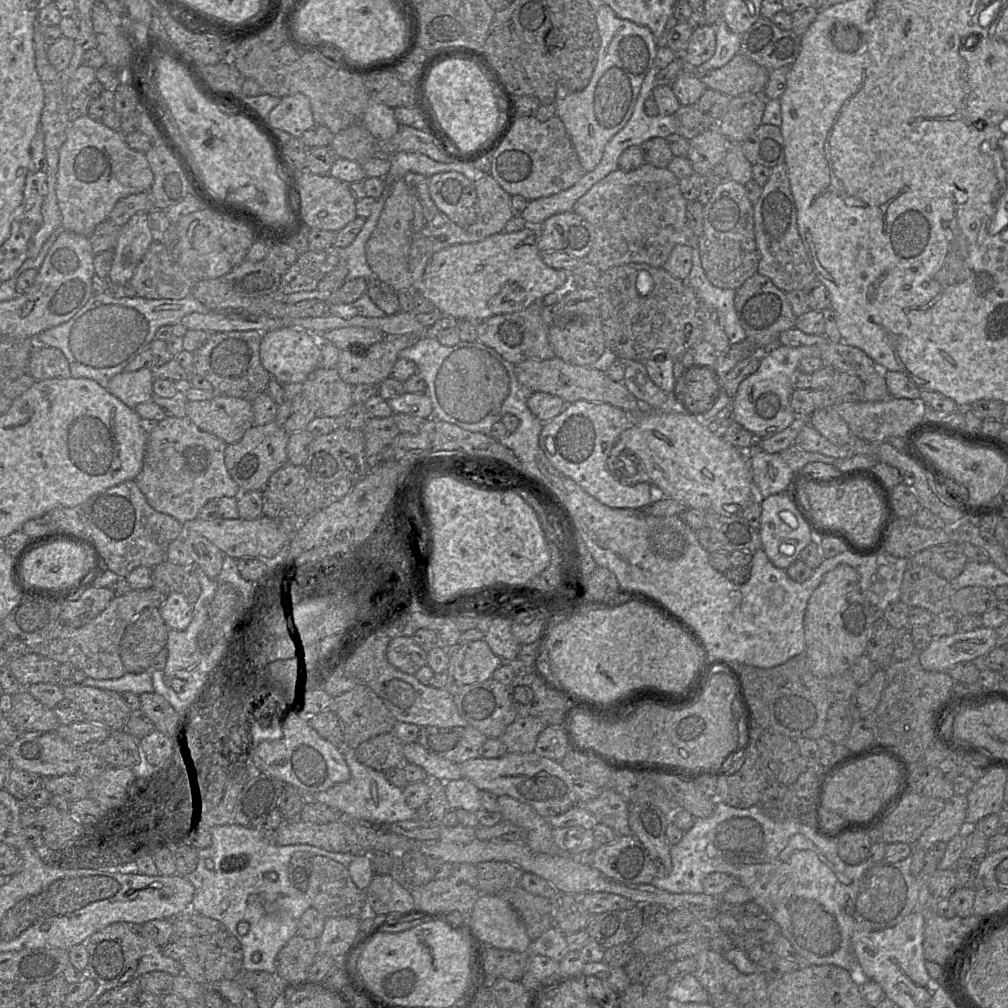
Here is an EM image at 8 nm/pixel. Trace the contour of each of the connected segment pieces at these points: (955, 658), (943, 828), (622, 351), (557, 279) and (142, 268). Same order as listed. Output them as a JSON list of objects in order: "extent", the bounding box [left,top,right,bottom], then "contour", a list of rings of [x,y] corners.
[{"extent":[919,627,997,672],"contour":[[[980,627],[969,632],[955,632],[949,636],[933,637],[931,643],[919,653],[922,667],[932,672],[948,672],[950,668],[963,662],[972,662],[979,656],[986,656],[997,646],[995,629]]]},{"extent":[913,794,967,850],"contour":[[[954,794],[944,801],[942,811],[923,831],[913,847],[930,850],[935,844],[948,843],[956,835],[964,833],[967,810],[966,795]]]},{"extent":[596,263,703,362],"contour":[[[629,263],[602,272],[596,287],[600,293],[600,319],[605,346],[617,359],[645,362],[654,356],[677,357],[703,340],[703,305],[686,280],[672,276],[663,267]]]},{"extent":[414,225,570,322],"contour":[[[527,225],[524,229],[517,232],[507,233],[502,231],[500,233],[493,234],[479,242],[455,244],[445,247],[440,251],[436,252],[430,258],[420,281],[414,285],[415,291],[419,295],[422,295],[423,297],[431,301],[434,304],[435,308],[437,308],[441,312],[441,314],[448,314],[459,321],[481,322],[495,315],[507,314],[524,310],[532,303],[540,301],[545,295],[552,292],[561,292],[570,285],[570,274],[568,272],[551,268],[543,262],[541,257],[541,251],[537,246],[537,238],[538,228]]]},{"extent":[129,241,193,300],"contour":[[[153,241],[129,281],[138,297],[150,300],[156,299],[183,299],[190,295],[193,283],[174,261],[172,254],[165,245]]]}]

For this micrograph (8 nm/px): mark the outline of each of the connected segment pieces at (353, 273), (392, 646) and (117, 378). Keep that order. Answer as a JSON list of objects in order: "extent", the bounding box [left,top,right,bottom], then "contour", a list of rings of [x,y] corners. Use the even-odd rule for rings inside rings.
[{"extent":[339,199,383,280],"contour":[[[376,199],[370,216],[366,219],[355,240],[343,250],[339,250],[341,259],[344,259],[347,264],[347,280],[373,277],[373,273],[366,261],[365,244],[377,225],[382,209],[383,199]]]},{"extent":[386,635,427,674],"contour":[[[401,635],[391,639],[386,656],[388,661],[399,670],[415,674],[421,667],[427,665],[427,653],[412,636]]]},{"extent":[106,368,154,409],"contour":[[[141,368],[133,372],[122,371],[109,380],[106,389],[133,409],[139,403],[152,400],[153,381],[154,377],[150,369]]]}]

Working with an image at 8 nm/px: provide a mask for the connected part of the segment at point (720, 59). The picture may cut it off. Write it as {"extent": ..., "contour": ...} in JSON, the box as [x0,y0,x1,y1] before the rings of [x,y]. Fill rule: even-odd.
{"extent":[696,19,742,73],"contour":[[[722,19],[715,25],[715,33],[715,53],[708,61],[696,68],[696,73],[706,73],[721,68],[740,53],[742,34],[732,32]]]}

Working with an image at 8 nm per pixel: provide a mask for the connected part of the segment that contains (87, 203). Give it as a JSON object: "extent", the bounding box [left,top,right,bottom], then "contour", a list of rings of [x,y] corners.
{"extent":[55,115,154,237],"contour":[[[87,115],[70,123],[67,138],[59,150],[59,161],[55,194],[61,213],[61,226],[64,230],[90,237],[96,226],[107,220],[115,204],[132,194],[148,192],[154,176],[145,153],[131,149],[119,130],[112,130],[101,121],[94,121]]]}

